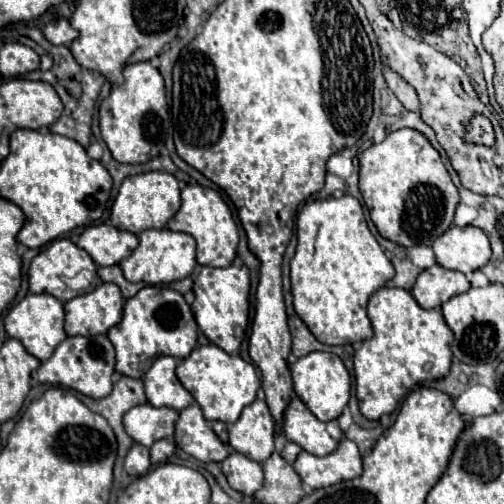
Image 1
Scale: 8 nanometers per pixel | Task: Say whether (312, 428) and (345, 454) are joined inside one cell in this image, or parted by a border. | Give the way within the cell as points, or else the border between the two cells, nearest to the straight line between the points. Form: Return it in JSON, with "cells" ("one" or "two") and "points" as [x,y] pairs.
{"cells":"two","points":[[303,450],[312,453],[312,455],[318,455],[318,457],[325,457],[330,455],[330,453],[334,453],[345,438]]}

